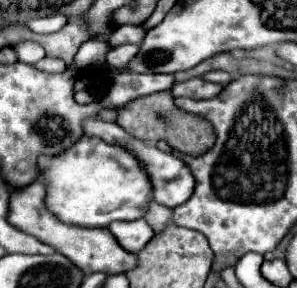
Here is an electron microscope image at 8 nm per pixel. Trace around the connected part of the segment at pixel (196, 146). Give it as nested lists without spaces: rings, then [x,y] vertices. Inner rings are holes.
[[[160,91],[156,95],[140,97],[136,101],[130,101],[128,105],[120,107],[118,125],[142,141],[156,143],[160,139],[166,139],[168,145],[172,145],[174,149],[178,149],[184,155],[202,155],[202,153],[210,151],[210,147],[214,147],[214,141],[216,141],[214,127],[204,117],[184,111],[184,119],[180,119],[180,111],[174,105],[174,97],[170,91]],[[160,117],[166,117],[166,119],[160,119]]]

